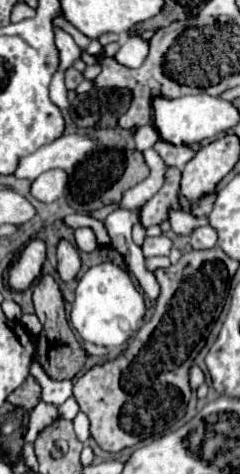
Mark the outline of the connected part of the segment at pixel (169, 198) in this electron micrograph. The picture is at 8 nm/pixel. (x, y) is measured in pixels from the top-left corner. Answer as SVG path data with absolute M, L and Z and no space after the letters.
M174 169L165 172L165 184L139 212L139 220L145 228L169 220L169 210L181 210L181 204L179 204L180 181L180 170Z

